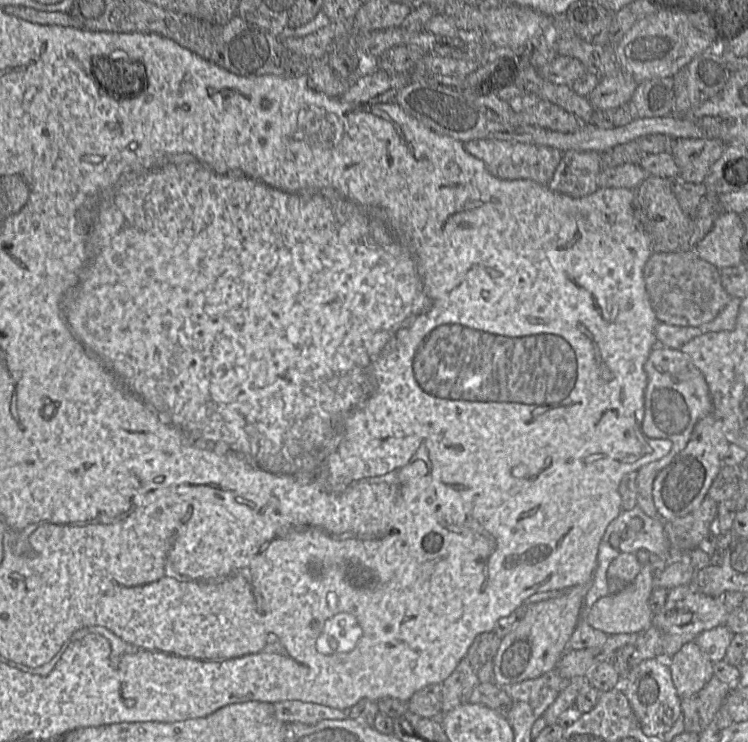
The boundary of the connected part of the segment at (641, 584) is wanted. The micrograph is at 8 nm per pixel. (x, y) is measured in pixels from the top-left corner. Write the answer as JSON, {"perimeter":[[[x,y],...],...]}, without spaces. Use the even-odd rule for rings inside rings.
{"perimeter":[[[649,561],[642,565],[635,579],[623,590],[599,598],[583,615],[583,619],[590,626],[605,632],[608,636],[623,633],[642,633],[651,625],[653,613],[648,601],[653,589],[653,577]]]}

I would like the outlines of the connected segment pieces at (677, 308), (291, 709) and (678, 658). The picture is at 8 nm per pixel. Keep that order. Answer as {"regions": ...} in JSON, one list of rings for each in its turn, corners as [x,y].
{"regions":[[[[694,249],[652,253],[643,276],[657,320],[668,325],[699,328],[715,319],[732,299],[721,283],[719,269],[700,259]]],[[[286,700],[273,704],[277,719],[285,724],[293,722],[316,724],[321,720],[345,719],[348,717],[347,711],[317,703]]],[[[695,642],[684,644],[668,660],[672,681],[678,696],[683,699],[699,692],[714,676],[713,662]]]]}

